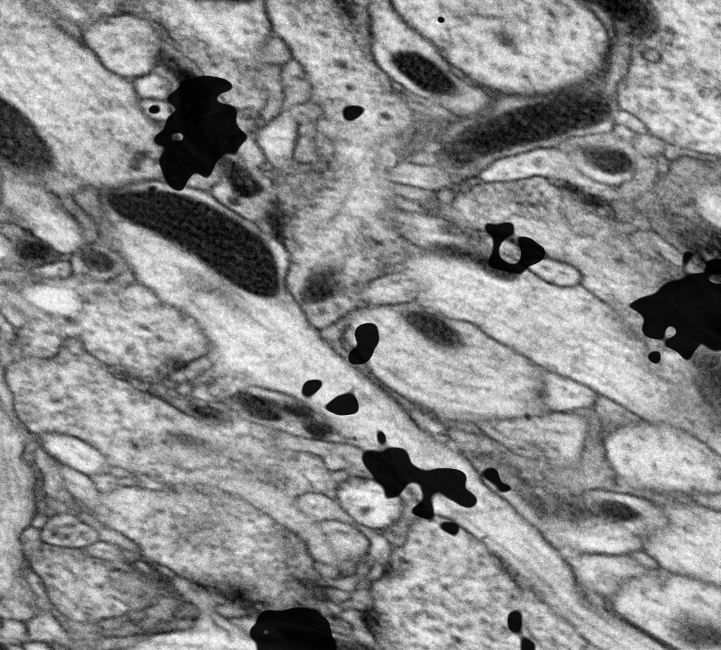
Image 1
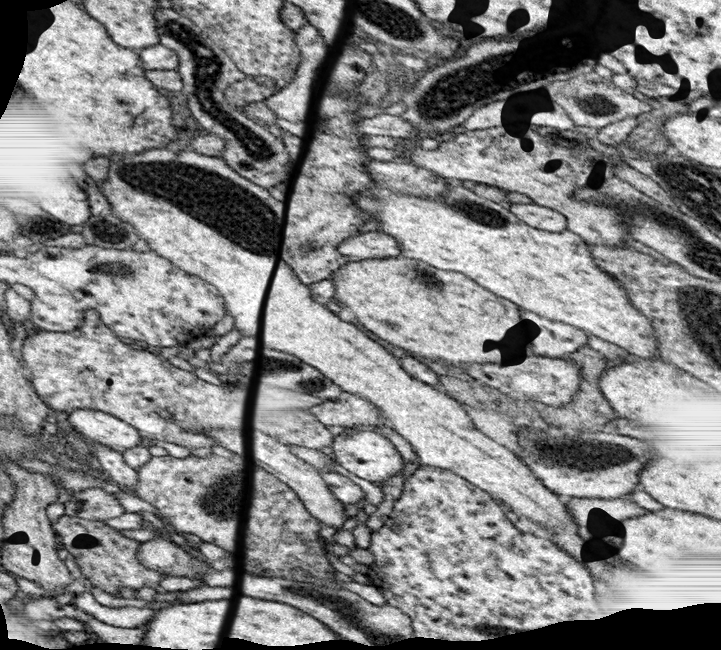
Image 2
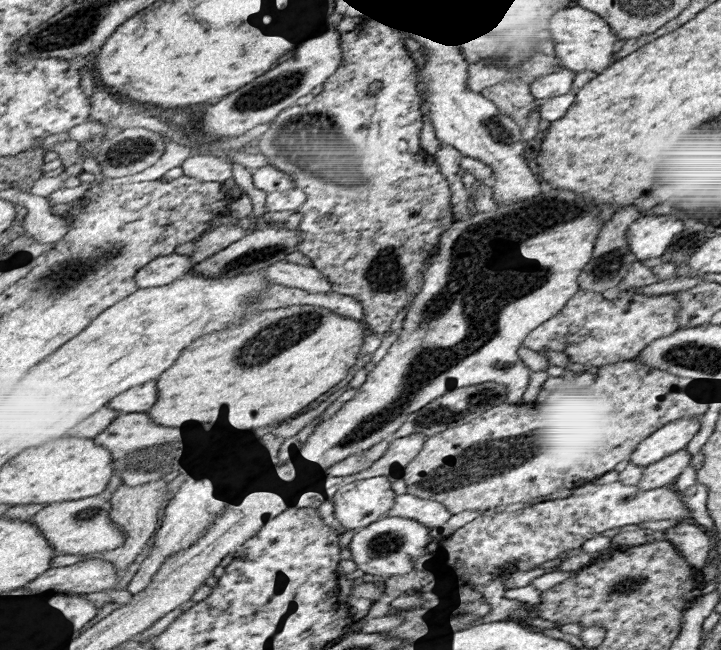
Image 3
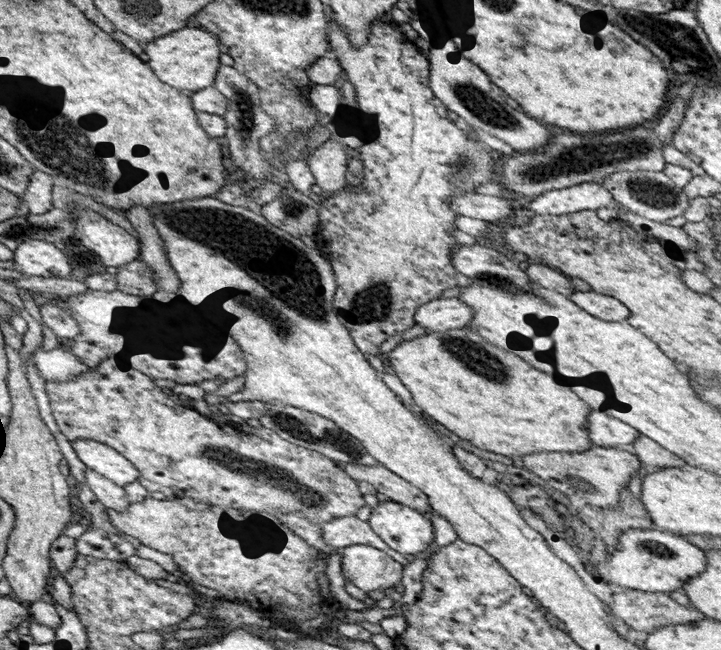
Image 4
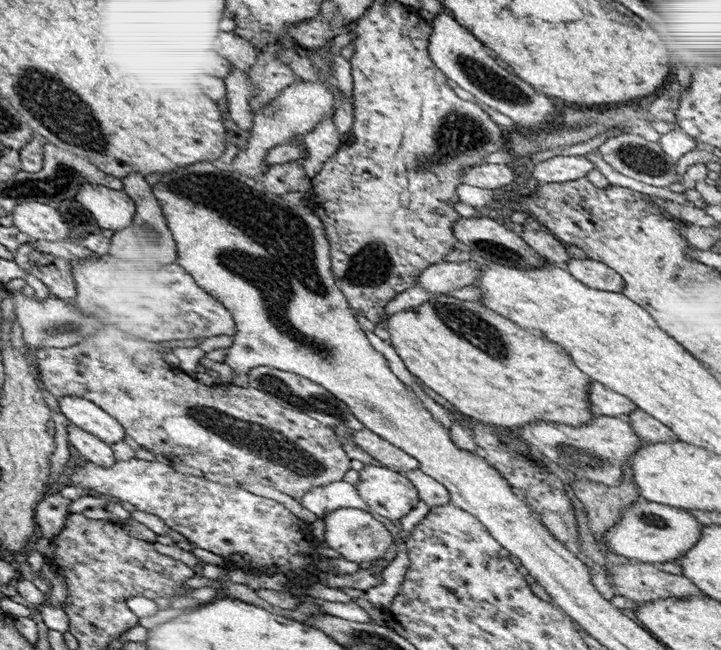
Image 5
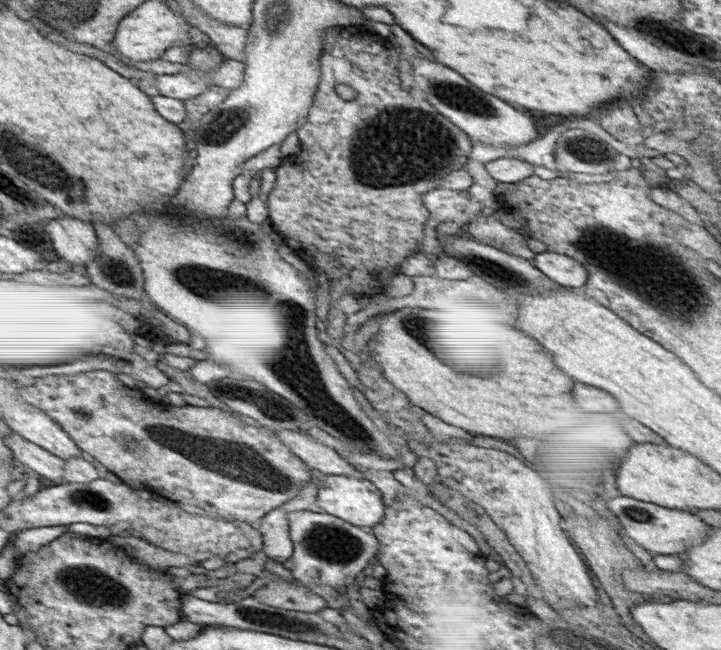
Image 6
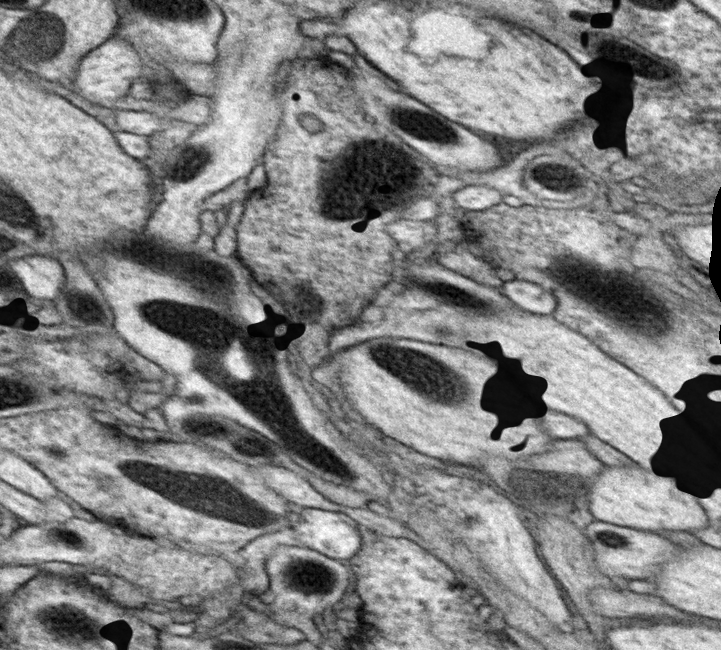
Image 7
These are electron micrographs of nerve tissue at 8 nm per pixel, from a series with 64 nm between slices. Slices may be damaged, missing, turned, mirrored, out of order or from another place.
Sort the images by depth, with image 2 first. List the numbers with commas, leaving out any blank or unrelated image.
2, 1, 4, 5, 3, 7, 6

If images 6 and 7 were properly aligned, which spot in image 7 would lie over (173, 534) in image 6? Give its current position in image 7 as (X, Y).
(149, 570)

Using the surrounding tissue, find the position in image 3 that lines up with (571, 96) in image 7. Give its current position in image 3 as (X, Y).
(114, 70)

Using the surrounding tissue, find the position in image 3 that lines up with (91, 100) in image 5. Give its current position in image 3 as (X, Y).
(678, 129)

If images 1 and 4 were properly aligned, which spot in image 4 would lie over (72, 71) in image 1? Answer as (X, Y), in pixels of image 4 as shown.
(128, 83)

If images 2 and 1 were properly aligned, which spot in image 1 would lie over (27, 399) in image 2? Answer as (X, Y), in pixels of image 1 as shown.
(8, 424)

